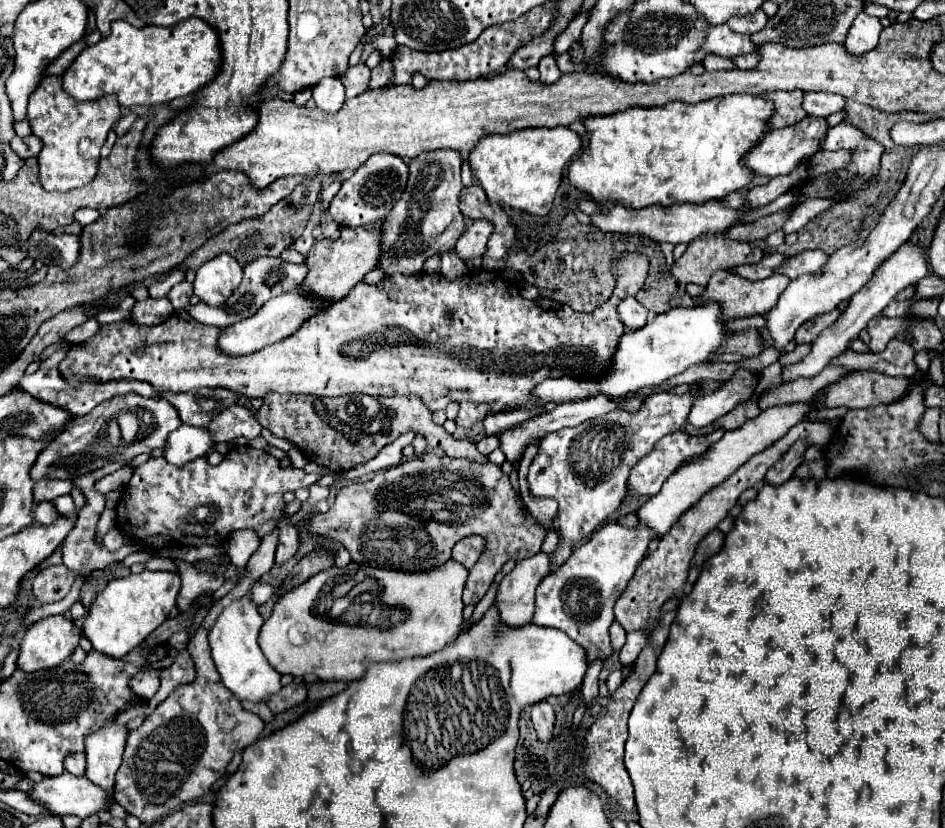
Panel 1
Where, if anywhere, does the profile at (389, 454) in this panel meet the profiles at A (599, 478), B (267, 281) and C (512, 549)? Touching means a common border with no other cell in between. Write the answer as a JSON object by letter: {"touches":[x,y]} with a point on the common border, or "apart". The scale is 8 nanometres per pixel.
{"A":"apart","B":"apart","C":{"touches":[390,467]}}

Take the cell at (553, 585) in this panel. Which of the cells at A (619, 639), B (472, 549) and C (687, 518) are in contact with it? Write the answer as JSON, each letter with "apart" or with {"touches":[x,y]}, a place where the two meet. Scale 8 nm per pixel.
{"A":{"touches":[610,637]},"B":"apart","C":{"touches":[732,473]}}

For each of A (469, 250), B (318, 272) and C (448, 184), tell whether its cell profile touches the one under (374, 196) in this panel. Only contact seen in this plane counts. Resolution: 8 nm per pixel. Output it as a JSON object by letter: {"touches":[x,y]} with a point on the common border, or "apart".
{"A":"apart","B":{"touches":[360,226]},"C":{"touches":[401,194]}}

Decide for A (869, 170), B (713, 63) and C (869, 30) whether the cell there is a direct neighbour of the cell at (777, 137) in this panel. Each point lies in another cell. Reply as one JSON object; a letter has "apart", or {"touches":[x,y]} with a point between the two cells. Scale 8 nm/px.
{"A":{"touches":[825,138]},"B":"apart","C":"apart"}

